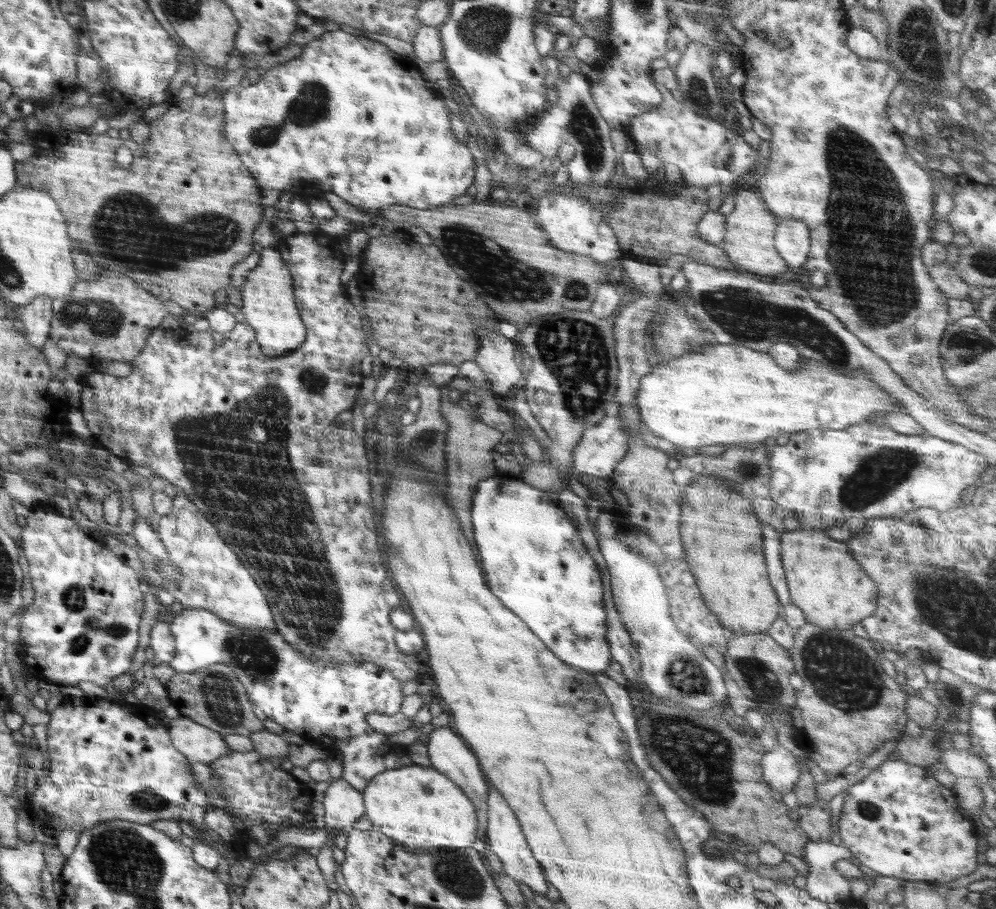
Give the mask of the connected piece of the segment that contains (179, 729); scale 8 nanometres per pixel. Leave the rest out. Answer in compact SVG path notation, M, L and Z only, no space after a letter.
M188 717L171 720L168 732L174 748L191 761L210 763L232 751L219 732Z

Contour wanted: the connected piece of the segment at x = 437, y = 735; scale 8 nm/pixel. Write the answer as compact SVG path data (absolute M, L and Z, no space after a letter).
M448 726L444 728L436 728L434 732L430 733L430 739L428 741L428 754L431 762L431 766L436 770L440 770L442 774L445 774L452 782L456 782L464 792L466 796L474 802L474 808L476 808L478 830L476 832L476 841L473 843L473 848L476 848L483 854L485 850L485 841L488 832L488 804L486 804L486 782L484 782L484 776L480 772L480 764L474 756L474 752L462 742L462 738L458 734L454 734Z

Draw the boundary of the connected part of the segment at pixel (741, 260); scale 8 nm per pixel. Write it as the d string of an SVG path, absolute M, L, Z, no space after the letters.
M756 189L738 191L735 195L734 209L725 216L725 237L722 240L723 250L726 251L729 260L736 264L740 270L748 273L787 274L788 264L775 248L775 232L778 226L778 218L768 209L768 205L759 195Z

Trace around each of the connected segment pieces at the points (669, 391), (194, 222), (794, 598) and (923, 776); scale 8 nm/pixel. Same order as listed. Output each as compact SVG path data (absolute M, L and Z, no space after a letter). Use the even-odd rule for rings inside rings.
M706 344L703 347L703 351L694 352L694 354L684 354L680 358L674 358L665 362L652 362L651 371L648 375L644 376L640 380L640 386L638 386L638 398L637 398L638 410L641 416L641 422L656 438L664 438L668 442L672 442L679 450L682 448L702 448L710 445L732 445L732 444L756 444L766 443L768 445L771 442L762 442L770 436L778 436L778 434L784 434L784 432L800 432L800 430L812 430L812 428L826 428L830 430L840 430L852 425L858 424L862 421L874 421L880 423L884 420L884 413L902 405L902 402L898 398L892 398L890 394L886 394L878 384L874 384L870 380L870 376L866 372L862 372L860 368L856 368L852 374L844 374L844 372L836 372L836 368L828 366L828 364L820 364L816 360L808 359L806 361L800 360L800 368L798 372L786 372L782 370L782 366L778 366L776 361L770 354L766 352L758 352L748 348L748 346L740 346L738 344Z
M214 85L204 96L196 96L190 100L172 102L166 114L149 123L150 136L142 146L133 145L130 140L122 139L116 133L116 137L110 138L110 133L92 134L91 132L76 132L58 129L54 132L37 131L33 146L34 156L26 160L16 162L19 184L24 187L34 187L47 190L56 200L56 204L62 209L68 222L68 236L72 237L72 243L77 242L80 247L84 246L92 260L101 270L124 273L127 278L134 279L140 285L146 286L152 296L164 302L172 300L179 304L187 314L203 316L207 311L215 307L216 301L220 299L221 291L226 290L230 284L230 274L235 264L242 262L250 253L258 249L254 240L254 230L264 218L264 206L262 206L262 193L257 181L251 176L248 168L242 163L238 153L224 134L224 106L223 93L217 85ZM118 146L131 147L133 161L130 168L121 169L115 159L115 149Z
M796 529L782 536L780 559L791 602L801 608L806 622L825 629L848 630L876 610L876 584L851 556L844 542L824 532Z
M885 761L882 765L876 767L868 776L856 785L848 788L844 793L844 806L842 806L839 818L839 834L841 843L852 852L854 860L857 864L864 864L872 870L878 872L882 876L893 876L896 878L906 879L907 881L928 881L936 884L950 882L961 876L973 873L976 870L976 856L978 854L978 839L976 833L976 825L971 819L970 814L966 810L962 810L957 806L955 791L947 788L938 780L934 779L924 767L908 764L902 761Z

